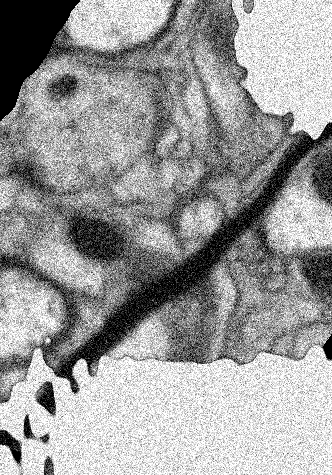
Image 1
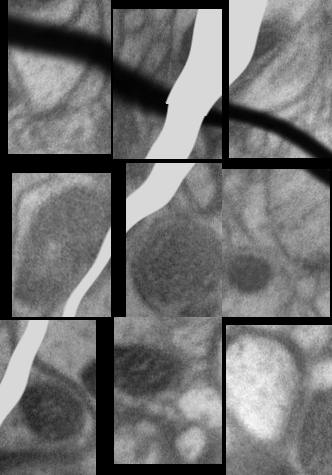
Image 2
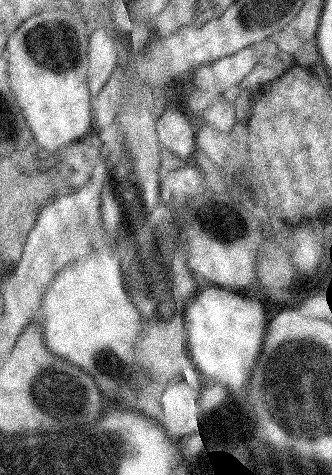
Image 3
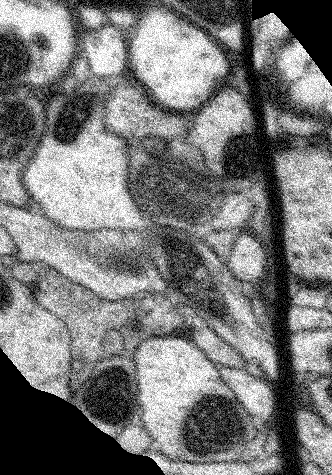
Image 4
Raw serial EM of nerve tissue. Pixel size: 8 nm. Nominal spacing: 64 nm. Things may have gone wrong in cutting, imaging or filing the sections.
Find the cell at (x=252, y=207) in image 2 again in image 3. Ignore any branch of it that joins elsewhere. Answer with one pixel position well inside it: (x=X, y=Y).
(x=218, y=145)

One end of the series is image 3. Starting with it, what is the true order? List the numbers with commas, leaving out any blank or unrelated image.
3, 4, 1, 2

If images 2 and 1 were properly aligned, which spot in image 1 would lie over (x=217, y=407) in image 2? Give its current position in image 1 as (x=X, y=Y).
(x=8, y=377)

